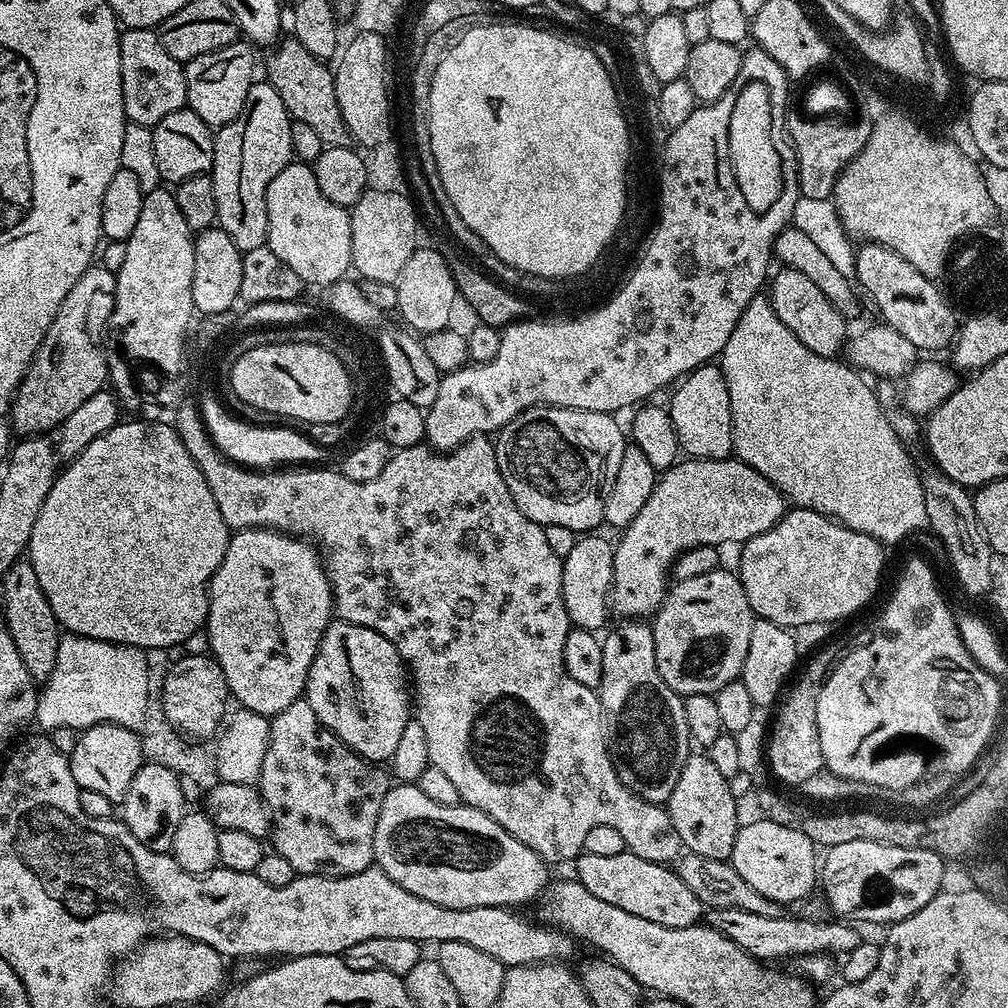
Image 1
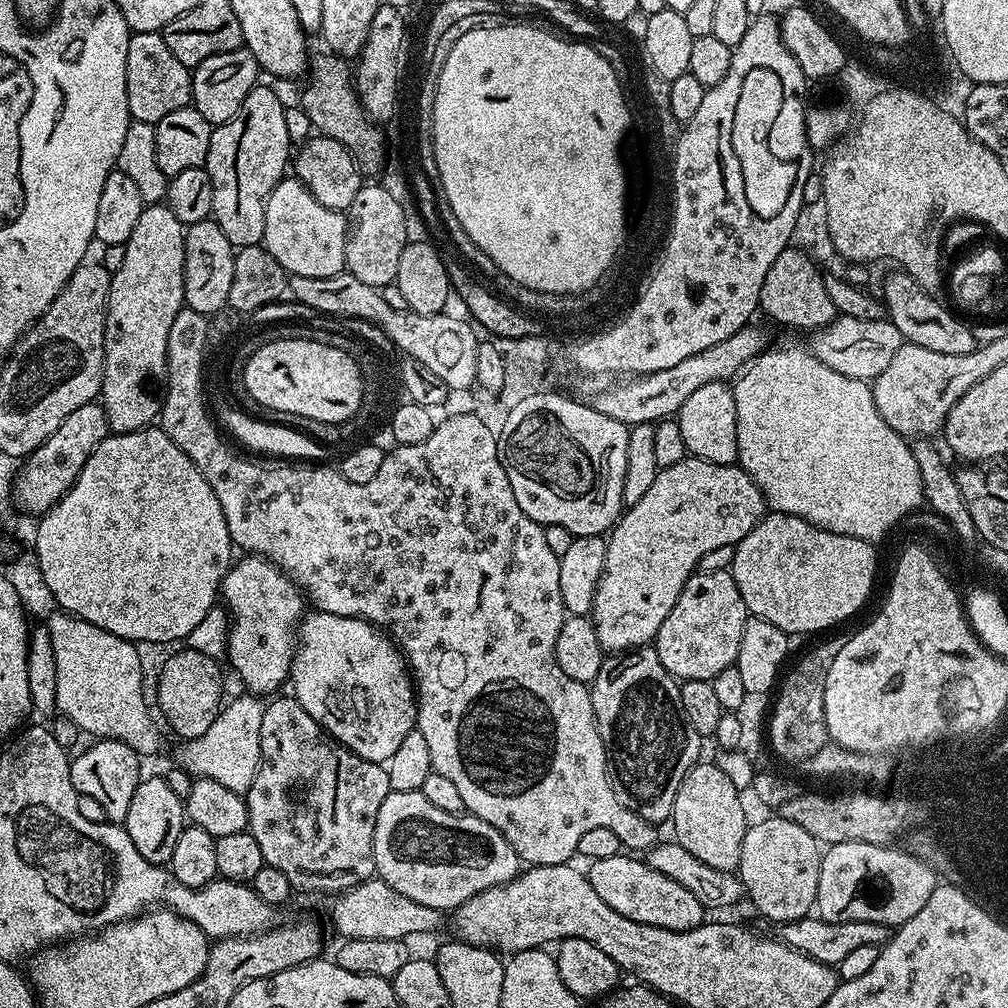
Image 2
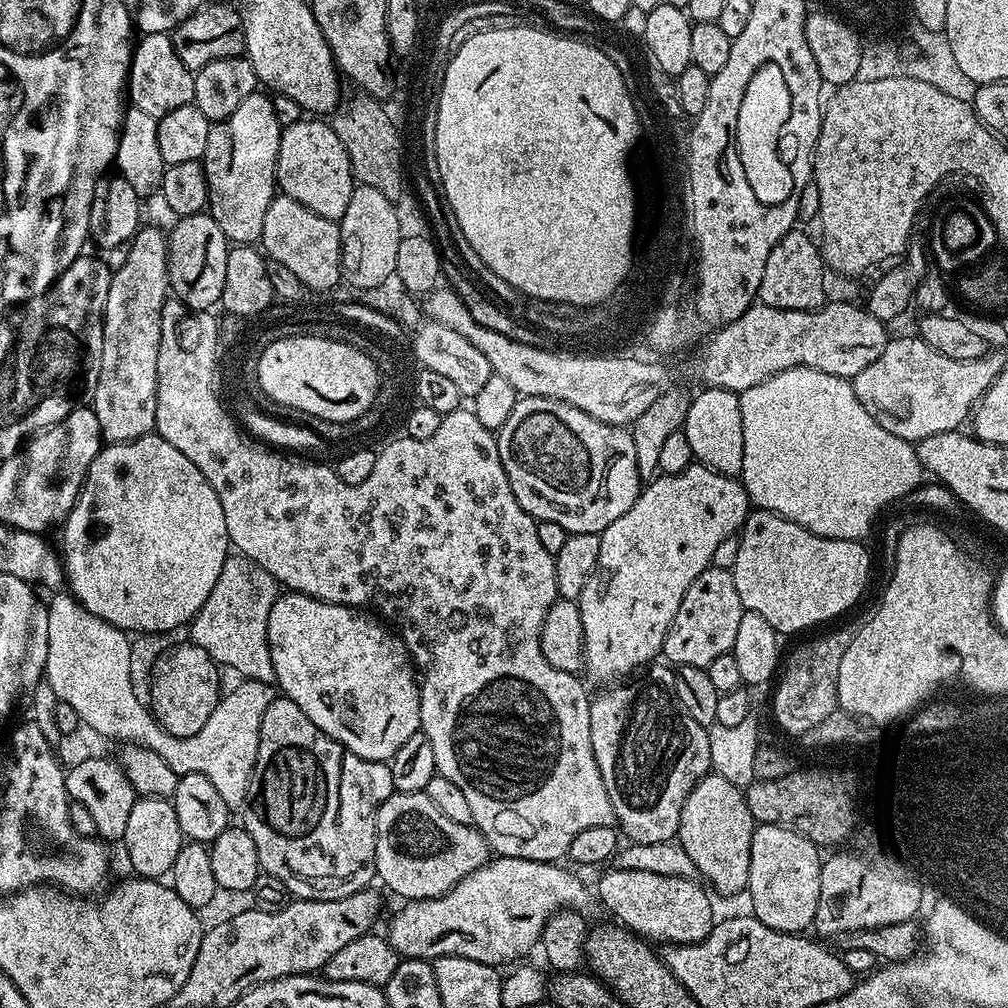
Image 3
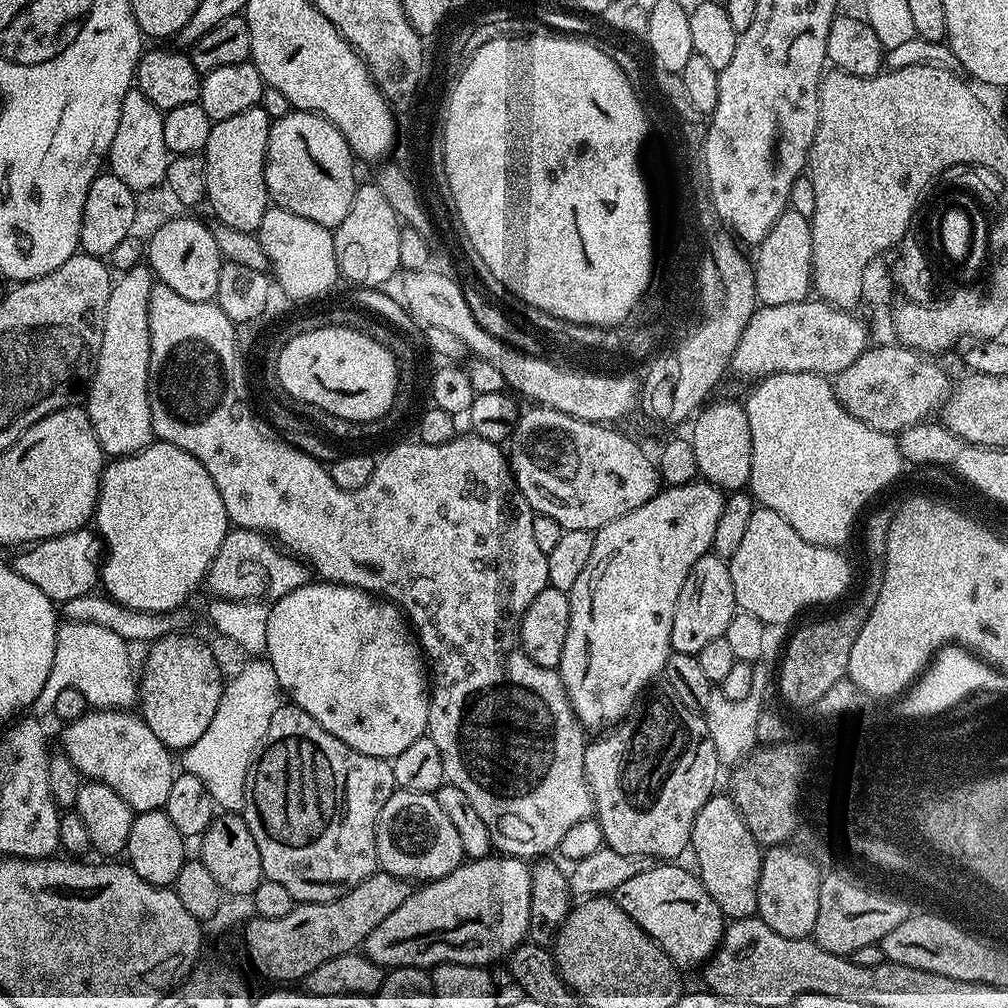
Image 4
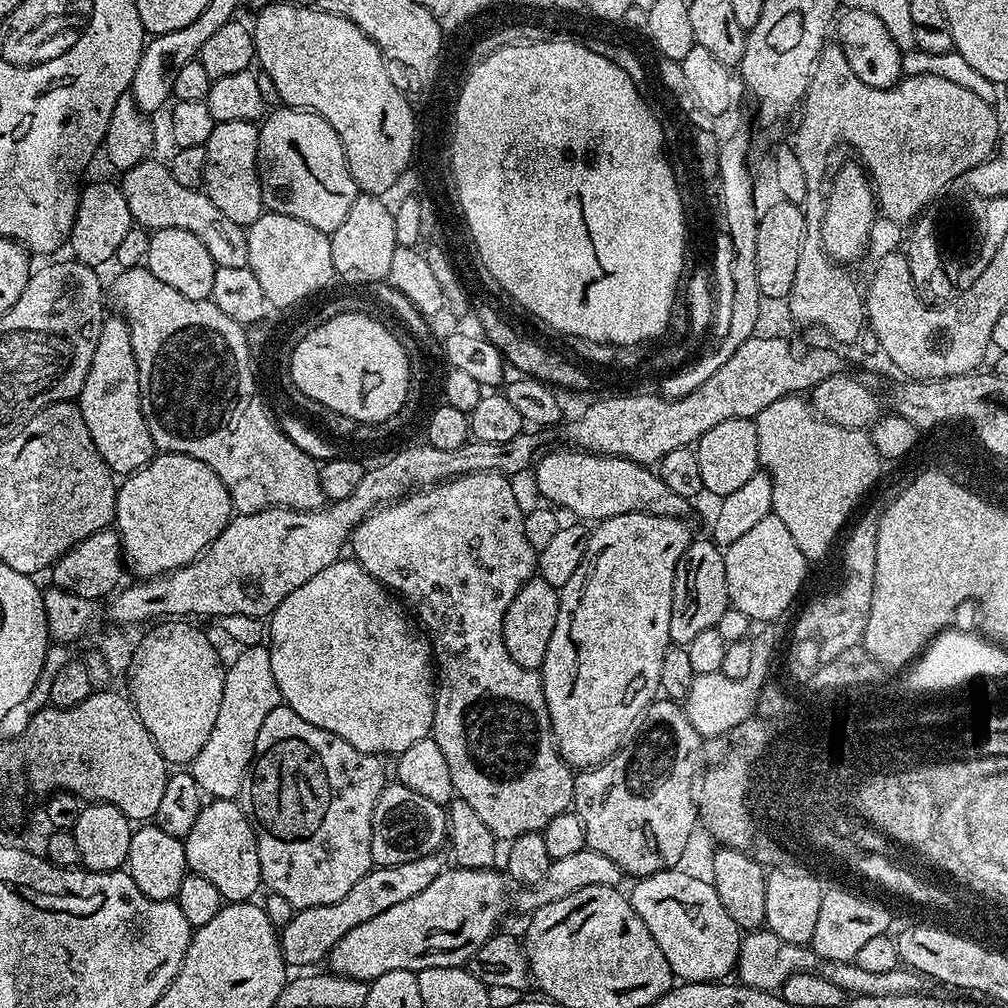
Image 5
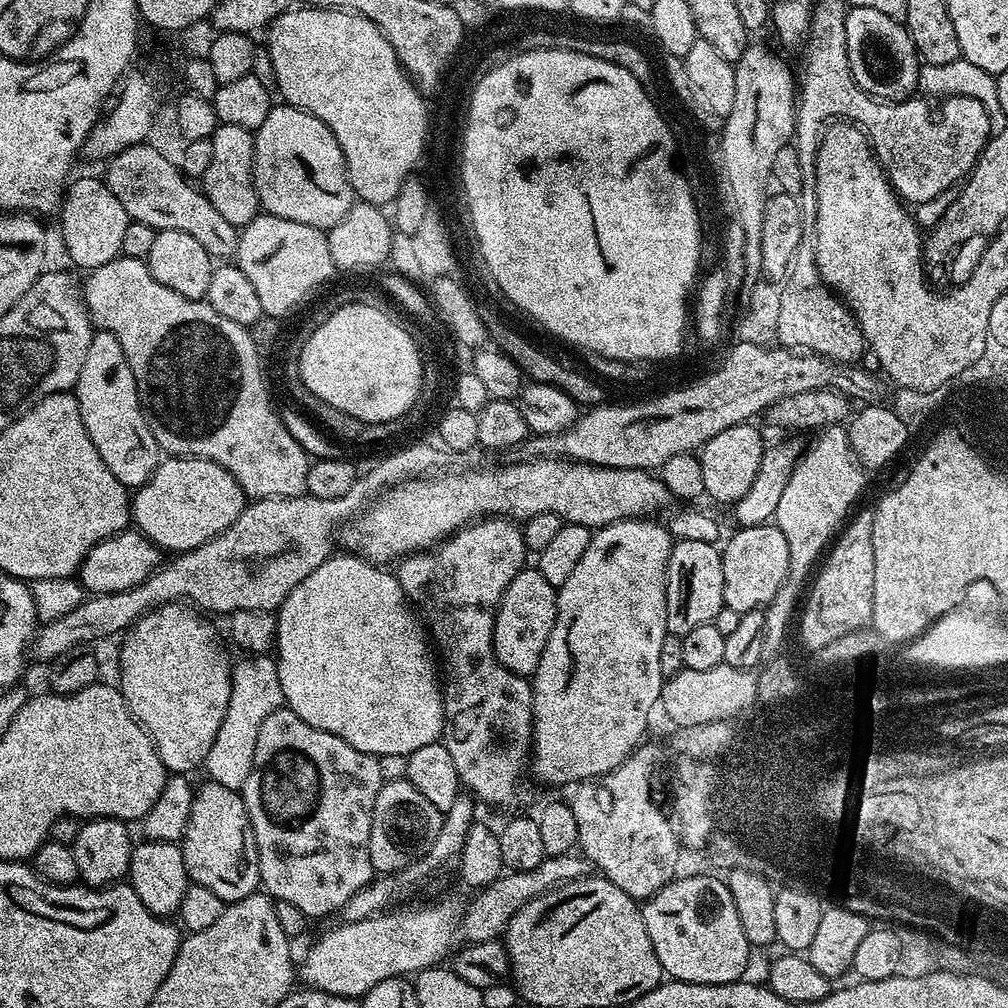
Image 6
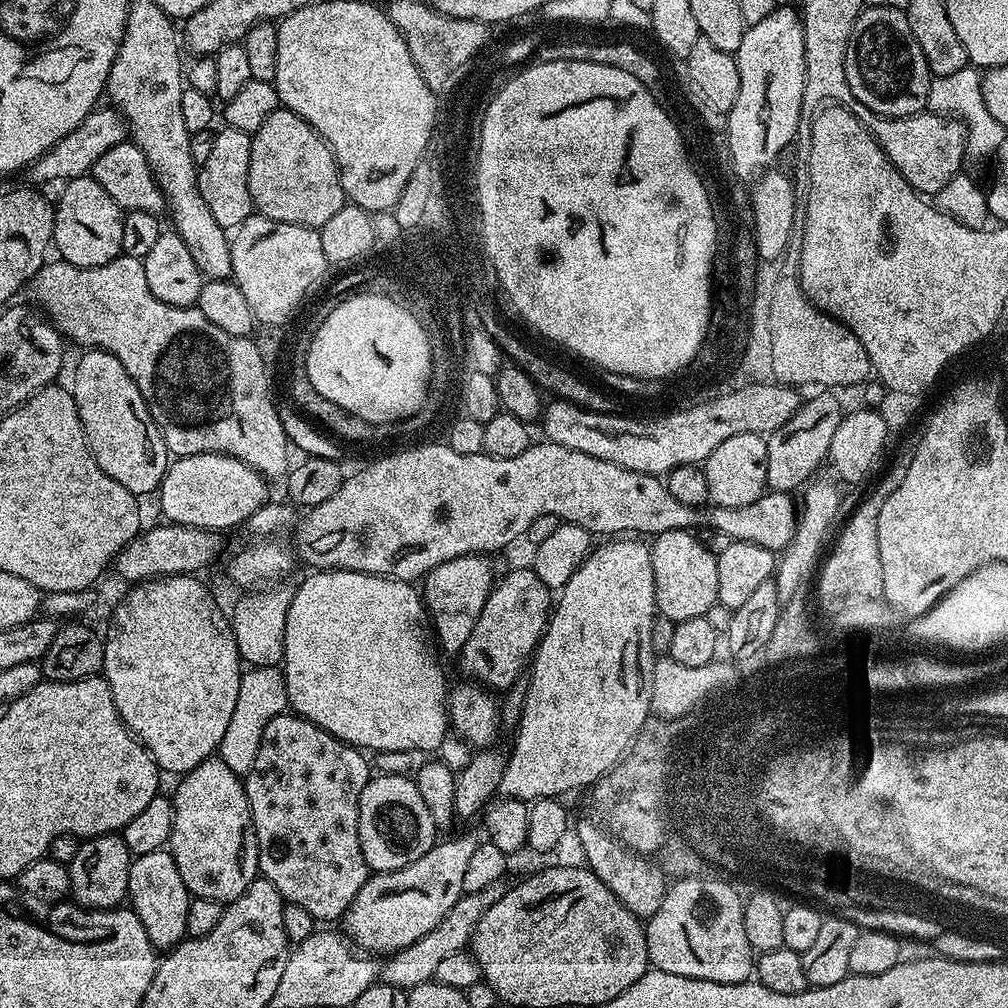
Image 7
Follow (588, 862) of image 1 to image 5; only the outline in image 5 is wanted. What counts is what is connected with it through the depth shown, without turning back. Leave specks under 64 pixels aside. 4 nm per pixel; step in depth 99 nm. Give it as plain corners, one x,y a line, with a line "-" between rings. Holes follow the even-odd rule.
675,870
640,878
633,884
630,899
634,910
646,922
646,930
654,934
658,950
666,954
673,977
684,982
720,982
733,975
742,930
722,906
715,884

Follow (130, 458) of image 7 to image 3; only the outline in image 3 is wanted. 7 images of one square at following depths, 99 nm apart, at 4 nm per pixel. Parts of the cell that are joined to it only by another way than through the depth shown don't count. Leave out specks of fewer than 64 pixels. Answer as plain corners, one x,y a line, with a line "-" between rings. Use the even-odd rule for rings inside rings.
141,227
130,241
126,262
112,273
110,294
106,294
102,330
102,370
90,401
98,418
100,435
107,443
121,444
149,435
156,426
158,398
158,346
162,338
162,306
170,299
168,282
168,237
165,229

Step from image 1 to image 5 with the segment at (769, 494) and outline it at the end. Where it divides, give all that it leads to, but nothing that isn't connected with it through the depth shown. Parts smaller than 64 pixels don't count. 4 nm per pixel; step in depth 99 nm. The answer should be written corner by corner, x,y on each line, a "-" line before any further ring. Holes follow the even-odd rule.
627,512
626,514
618,514
609,520
599,521
591,529
588,538
588,553
582,558
578,570
574,570
570,582
566,582
566,586
559,589
558,622
554,626
554,634
550,634
550,646
546,646
546,658
542,665
542,679
546,704
550,710
552,733
556,735
556,745
560,751
560,757
573,769
597,768
599,764
611,760
624,747
630,733
637,727
636,719
647,713
648,707
650,707
653,700
657,699
658,693
661,691
662,658
665,658
670,643
670,610
674,598
676,567
682,558
682,554
694,539
694,533
684,523
683,519
674,516
654,516
651,512

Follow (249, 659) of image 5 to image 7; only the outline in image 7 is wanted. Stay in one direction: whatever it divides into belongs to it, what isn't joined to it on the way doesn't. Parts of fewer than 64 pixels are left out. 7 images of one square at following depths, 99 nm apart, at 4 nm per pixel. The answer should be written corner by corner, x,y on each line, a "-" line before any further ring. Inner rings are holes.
249,667
240,677
238,686
238,702
234,705
234,715
228,720
226,734
222,734
222,742
218,749
218,758
234,770
241,778
247,777
254,766
254,758
258,758
258,746
262,742
262,730
266,730
266,722
270,718
285,715
289,707
288,691
284,685
284,673
279,667

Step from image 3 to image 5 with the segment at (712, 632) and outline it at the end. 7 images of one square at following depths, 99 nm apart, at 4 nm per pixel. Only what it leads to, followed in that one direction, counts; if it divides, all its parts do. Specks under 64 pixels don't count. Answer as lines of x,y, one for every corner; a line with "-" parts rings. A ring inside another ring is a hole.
693,539
676,567
674,598
670,610
670,641
686,646
702,630
715,628
729,607
723,551
711,539

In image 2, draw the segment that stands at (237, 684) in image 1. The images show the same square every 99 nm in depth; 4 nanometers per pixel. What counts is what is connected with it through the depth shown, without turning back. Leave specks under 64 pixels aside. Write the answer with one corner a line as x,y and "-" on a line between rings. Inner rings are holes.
251,554
243,558
233,563
220,583
222,604
230,617
226,660
232,663
249,693
268,698
279,693
292,675
298,625
306,616
306,596
292,577
269,560

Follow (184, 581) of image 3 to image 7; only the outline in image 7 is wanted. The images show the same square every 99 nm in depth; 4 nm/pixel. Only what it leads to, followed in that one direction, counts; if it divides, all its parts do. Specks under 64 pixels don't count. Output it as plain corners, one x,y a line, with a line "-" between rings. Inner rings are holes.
220,452
173,459
158,489
158,508
165,521
195,528
225,530
243,525
269,499
269,481
256,469

